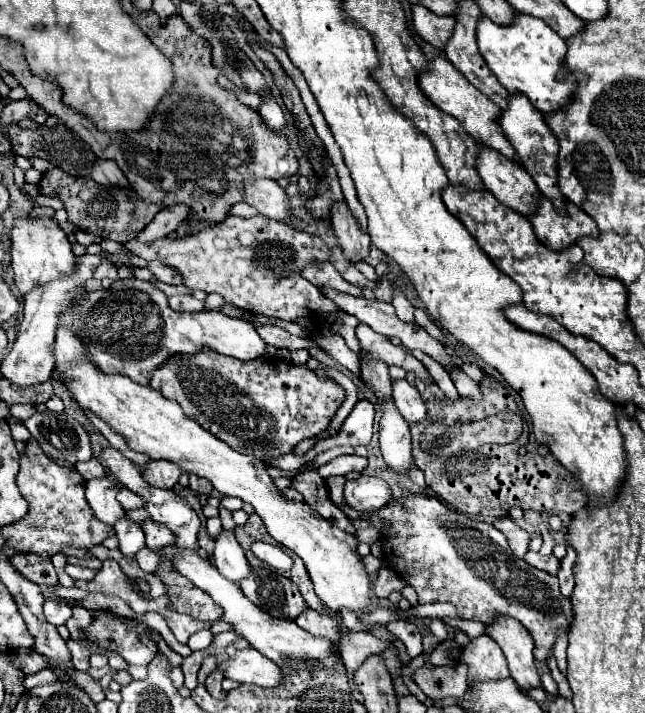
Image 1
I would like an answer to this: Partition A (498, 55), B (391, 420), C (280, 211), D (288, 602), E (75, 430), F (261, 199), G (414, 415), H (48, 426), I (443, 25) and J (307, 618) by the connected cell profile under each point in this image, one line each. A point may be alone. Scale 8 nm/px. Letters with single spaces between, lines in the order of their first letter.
A
B
C F
D
E H
G
I
J

